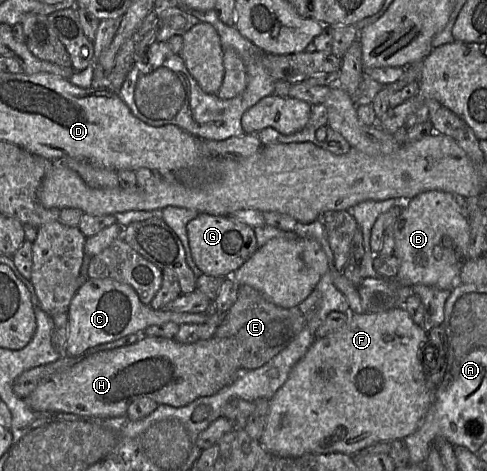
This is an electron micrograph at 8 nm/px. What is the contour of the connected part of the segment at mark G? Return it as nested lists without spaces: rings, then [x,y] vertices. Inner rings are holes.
[[[199,213],[188,222],[187,236],[194,263],[209,276],[232,276],[258,249],[254,229],[234,216]]]

